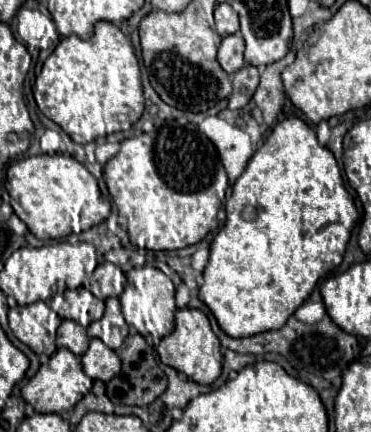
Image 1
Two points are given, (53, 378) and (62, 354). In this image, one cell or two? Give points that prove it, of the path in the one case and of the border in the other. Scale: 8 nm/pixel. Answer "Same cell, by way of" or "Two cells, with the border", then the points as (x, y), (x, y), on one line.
Same cell, by way of (56, 377)

